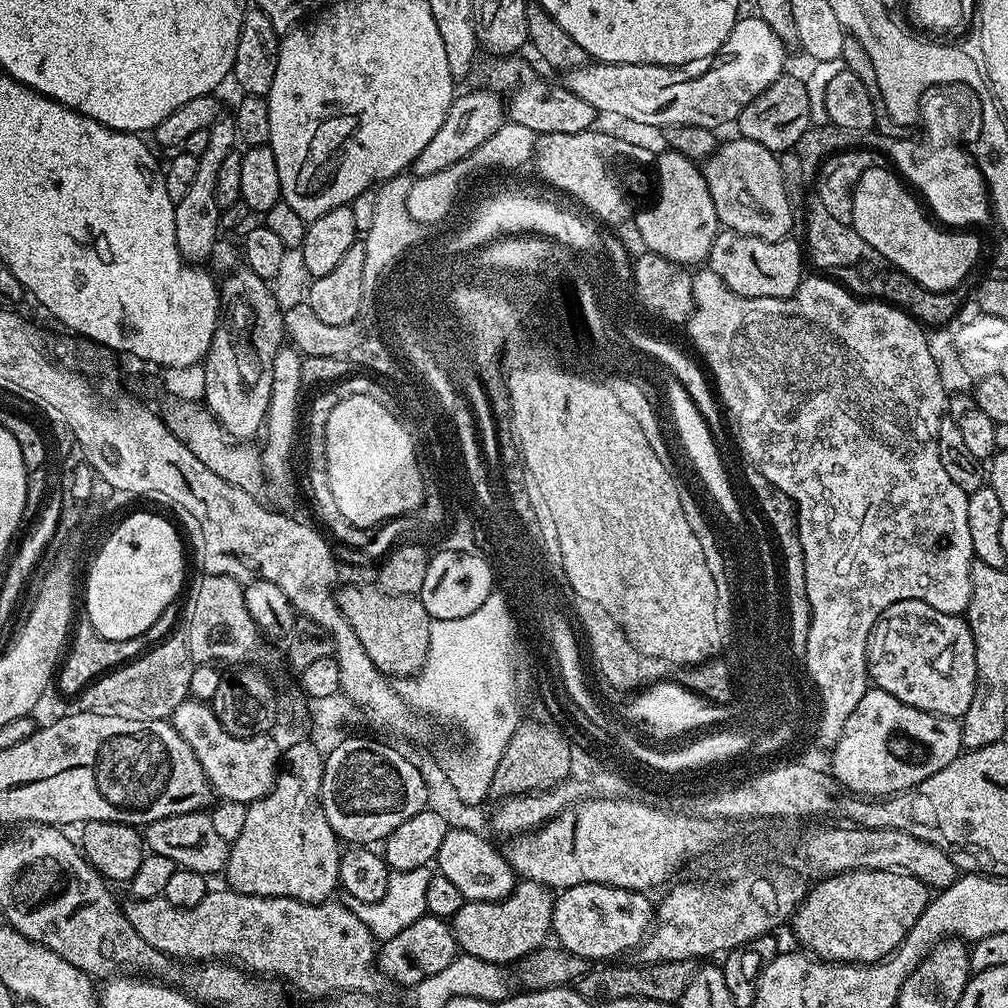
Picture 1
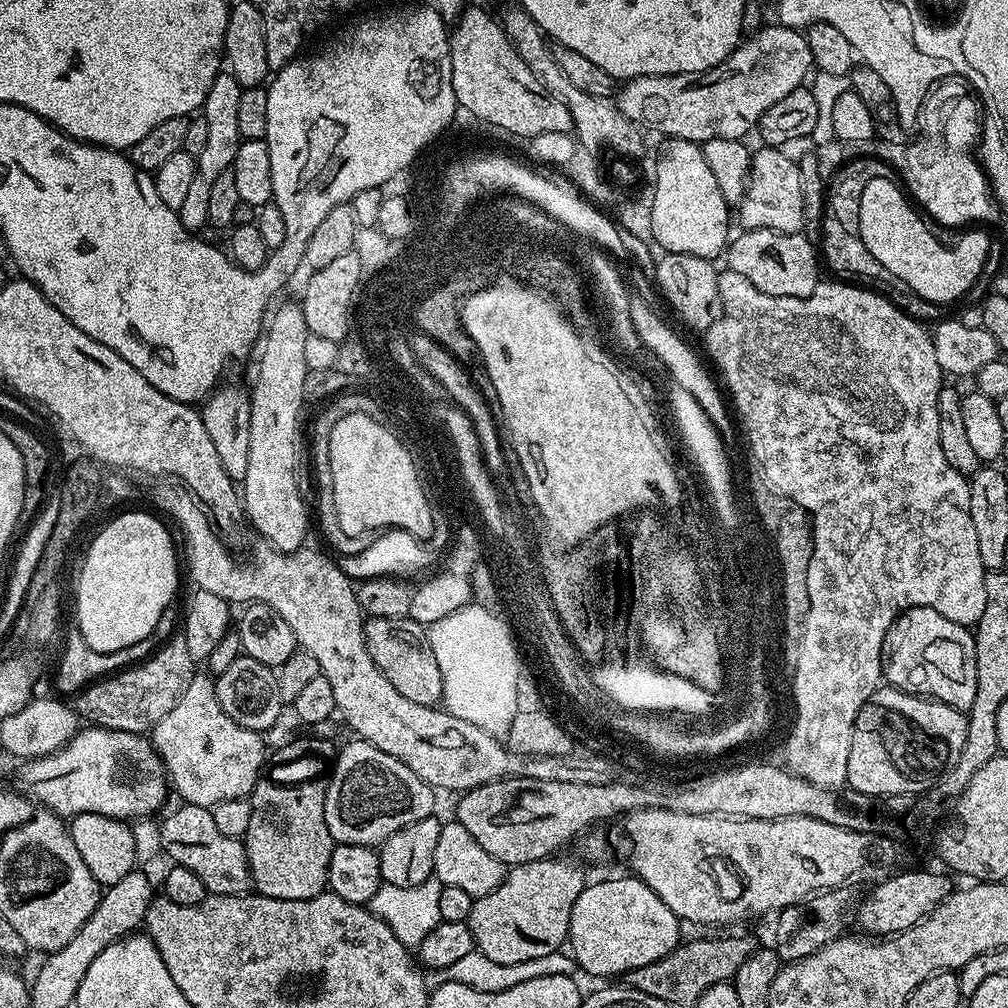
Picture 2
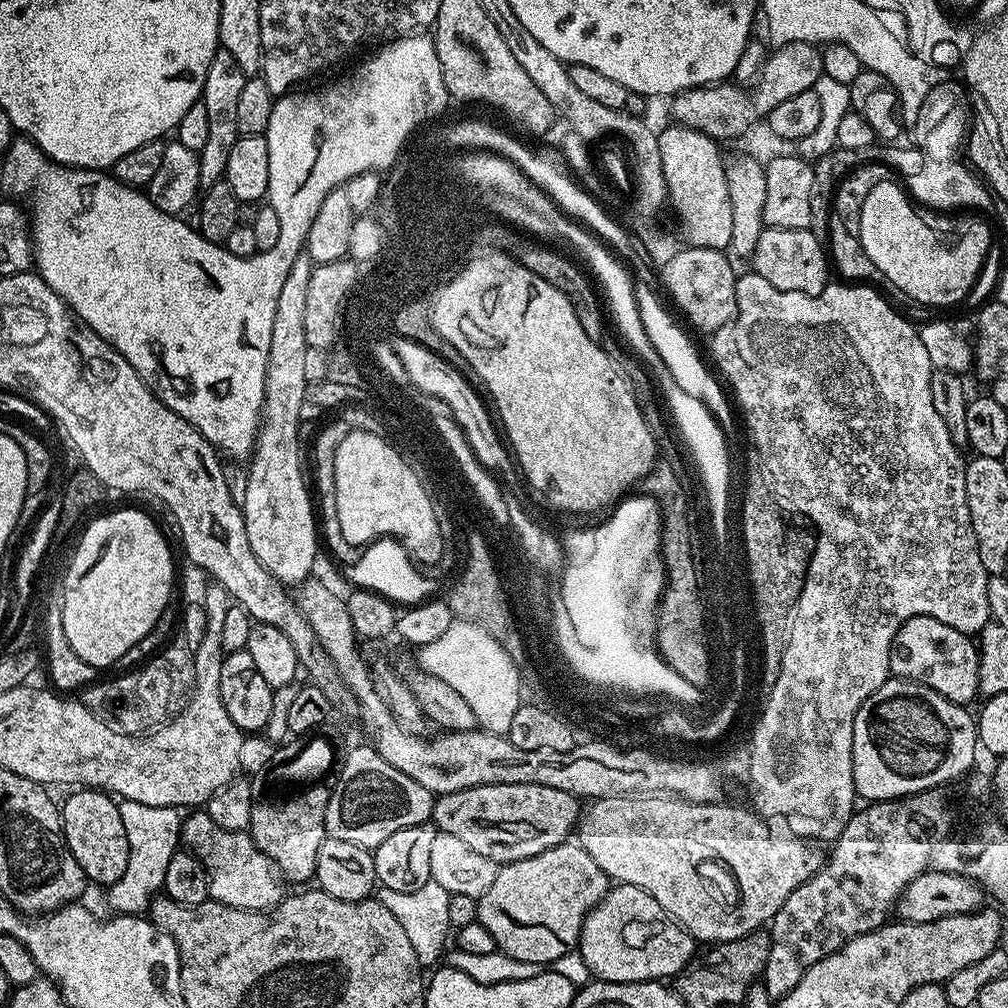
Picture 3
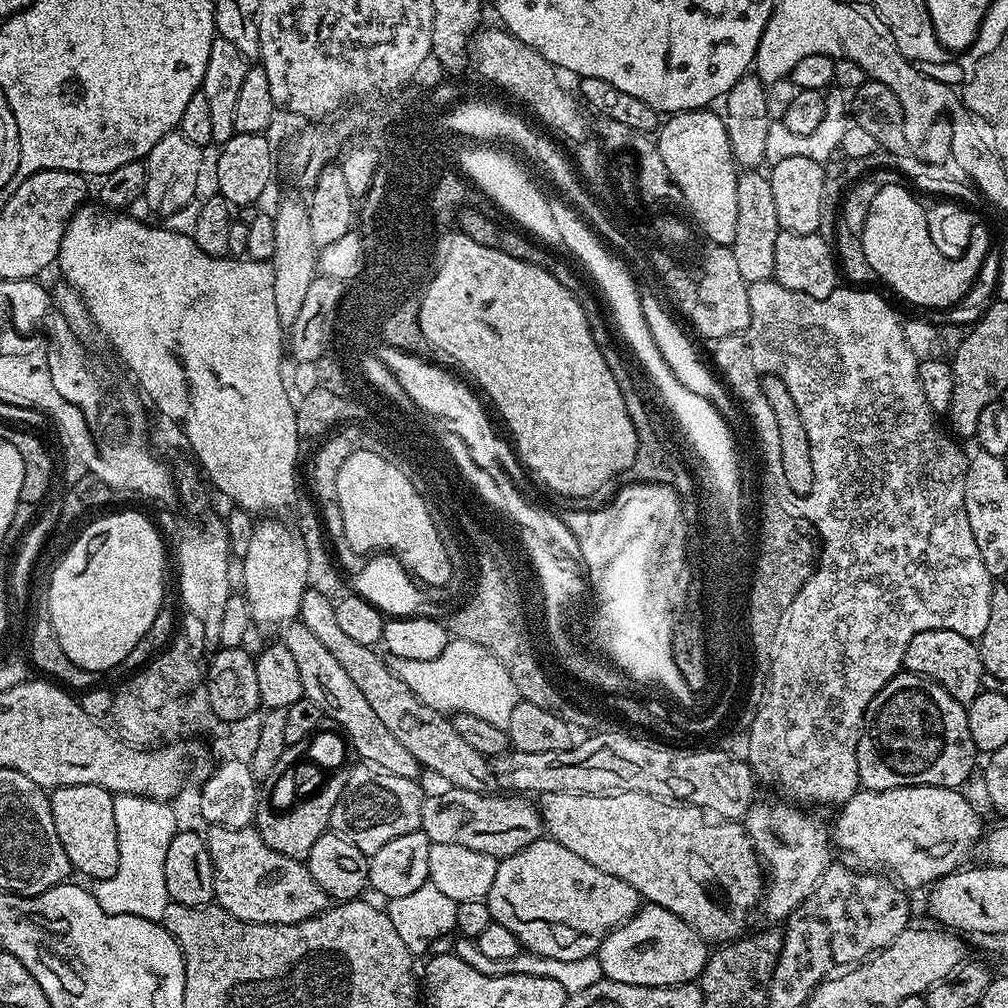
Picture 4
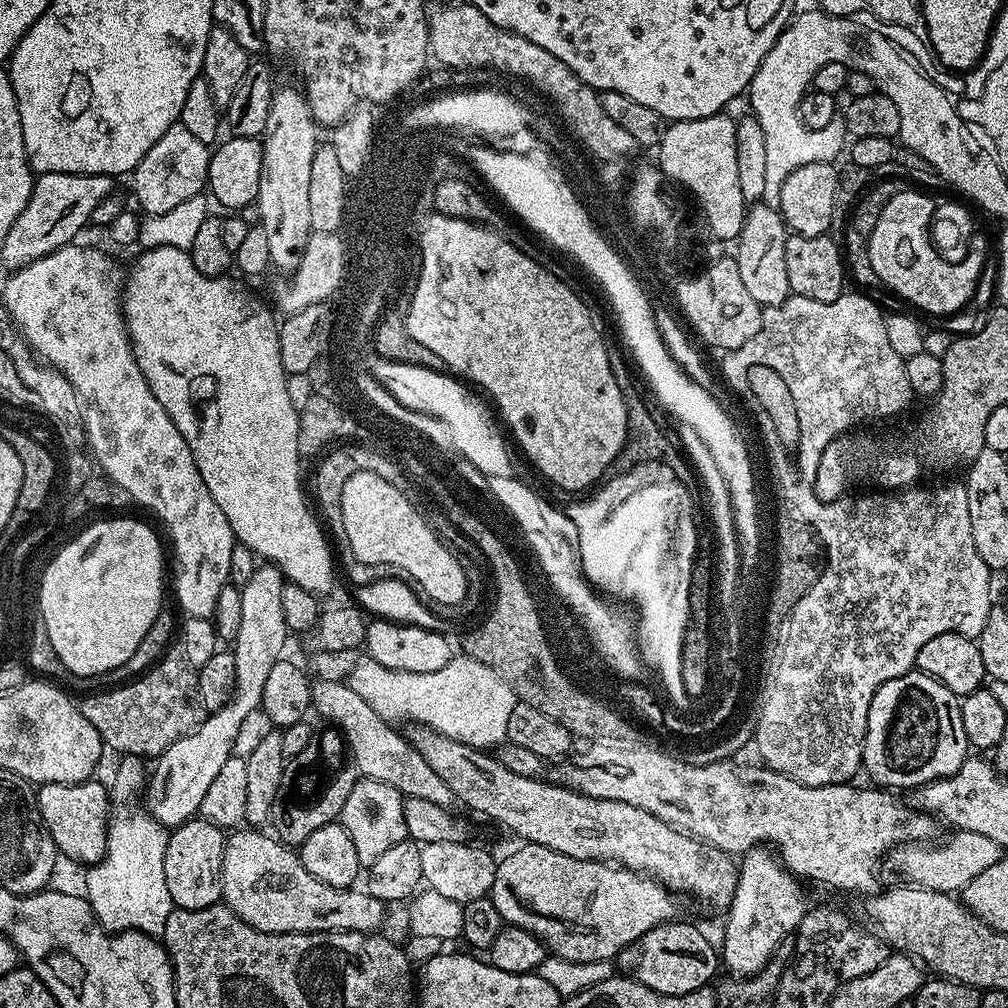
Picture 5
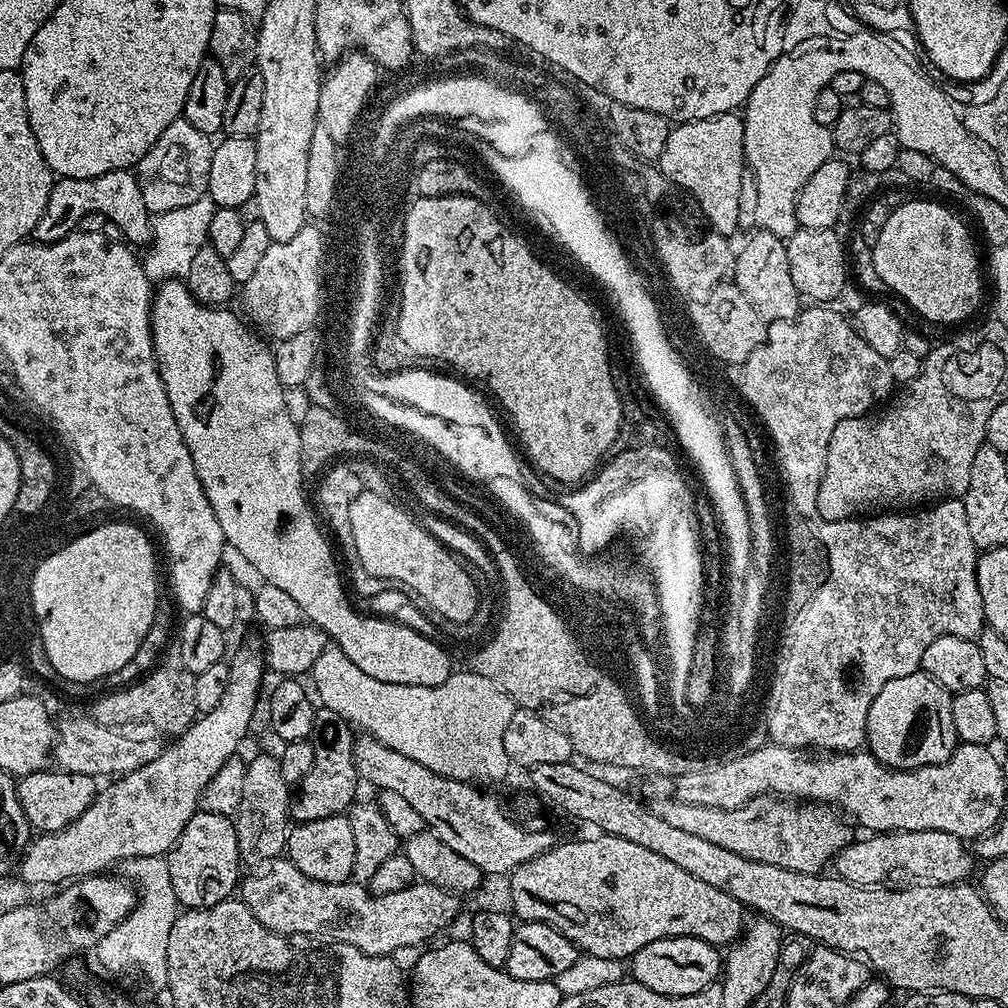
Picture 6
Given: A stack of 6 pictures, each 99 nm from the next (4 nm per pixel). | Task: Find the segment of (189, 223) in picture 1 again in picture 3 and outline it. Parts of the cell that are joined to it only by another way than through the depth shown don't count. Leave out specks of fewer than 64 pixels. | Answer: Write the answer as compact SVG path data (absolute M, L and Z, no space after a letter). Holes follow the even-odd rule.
M223 50L217 51L214 62L210 62L210 70L206 70L202 102L206 106L209 124L206 146L202 146L202 150L198 154L201 189L214 186L221 180L226 170L226 161L230 158L230 150L234 150L234 142L241 137L240 132L236 129L238 98L242 95L242 86L246 86L248 79L249 77L245 76L242 66L238 66L237 60Z

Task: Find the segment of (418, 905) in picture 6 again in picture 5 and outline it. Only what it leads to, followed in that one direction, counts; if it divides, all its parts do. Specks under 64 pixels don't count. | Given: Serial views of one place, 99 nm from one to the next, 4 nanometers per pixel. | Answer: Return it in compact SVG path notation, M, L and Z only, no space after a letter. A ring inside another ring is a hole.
M232 830L227 833L224 842L224 853L222 854L222 874L220 875L220 895L223 903L230 909L235 916L242 918L242 922L246 922L250 926L254 926L254 930L262 930L270 934L286 934L287 932L370 932L375 933L376 928L384 920L385 901L374 898L366 890L356 892L355 887L351 888L335 888L334 886L326 886L326 882L318 882L318 878L314 878L314 874L310 874L310 870L306 870L306 866L302 866L299 855L289 845L283 844L275 835L267 836L264 830L248 830L252 832L244 832L245 830Z

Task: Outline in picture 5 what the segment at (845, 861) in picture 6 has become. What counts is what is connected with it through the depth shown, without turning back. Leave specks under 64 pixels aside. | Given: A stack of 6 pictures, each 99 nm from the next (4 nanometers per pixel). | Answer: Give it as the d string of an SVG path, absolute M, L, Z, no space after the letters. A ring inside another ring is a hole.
M959 830L951 833L945 844L933 843L925 846L920 842L909 842L892 849L890 861L898 871L904 872L905 881L921 888L929 888L935 892L946 892L949 894L959 893L967 884L974 882L982 870L994 866L1002 855L1002 849L998 842L986 838L983 834L973 832L961 832ZM936 844L936 845L935 845ZM932 847L933 848L928 848Z

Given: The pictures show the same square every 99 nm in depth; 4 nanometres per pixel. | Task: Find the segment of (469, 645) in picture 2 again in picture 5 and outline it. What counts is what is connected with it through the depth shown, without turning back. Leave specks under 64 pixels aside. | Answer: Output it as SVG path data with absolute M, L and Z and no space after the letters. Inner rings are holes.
M463 654L453 655L442 670L426 674L395 672L383 668L377 660L364 658L360 668L353 670L350 683L383 720L412 720L408 722L427 726L433 732L481 750L491 749L507 737L510 710L518 703L512 688L504 687L492 672Z

